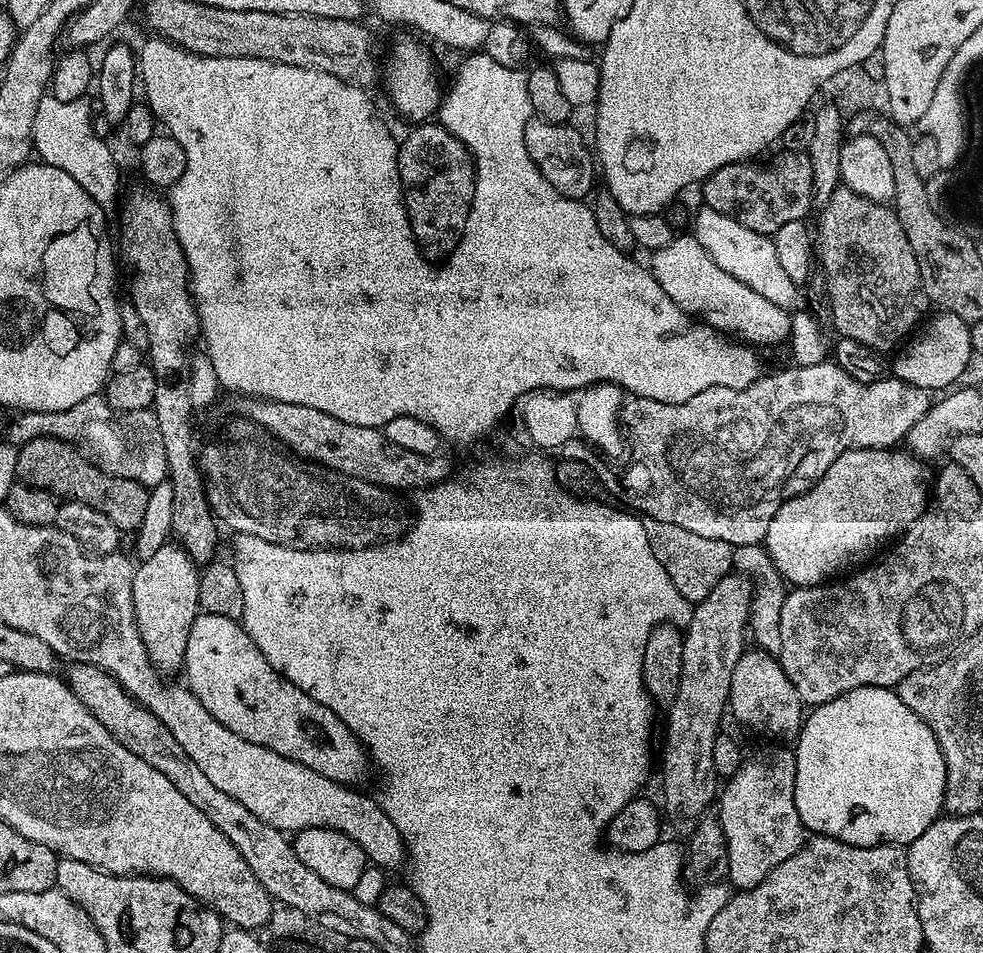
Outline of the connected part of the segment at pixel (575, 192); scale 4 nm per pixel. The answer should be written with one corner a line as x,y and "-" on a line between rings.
533,118
524,127
524,141
534,166
538,166
542,178
546,178
546,182
550,182
550,186
554,186
560,196
565,196
567,200
584,200
587,192
593,191
594,152
589,141
588,144
584,141
583,134
572,127
571,123
555,124

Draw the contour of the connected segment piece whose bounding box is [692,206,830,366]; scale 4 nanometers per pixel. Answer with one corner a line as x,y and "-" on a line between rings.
702,206
698,210
694,218
692,232
706,252
714,258
714,262
718,263
718,266
722,267
722,270
726,270
728,274
733,274
734,278
738,278
740,282
757,290
758,294
771,300
780,309
792,312
790,345
792,344
792,352
796,355
795,363
799,366
825,363
830,356
829,345
828,348
824,345
824,336
820,333
820,328
816,325
814,317
806,312
795,312
804,302
801,294
803,291
784,272
781,263
779,263
778,254
775,253
771,237
749,230
740,222
735,222
734,218
711,210
710,207

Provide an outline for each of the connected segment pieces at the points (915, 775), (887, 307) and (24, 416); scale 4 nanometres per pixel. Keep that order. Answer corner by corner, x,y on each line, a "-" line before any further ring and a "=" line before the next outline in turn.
862,686
858,690
850,690
846,694
834,698
830,702
815,705
805,715
800,735
794,741
794,751
796,754
794,806
798,806
798,818
802,818
805,829
809,833
829,836
838,842
846,842
850,846
859,848
873,848
879,844
907,846
914,842
914,838
918,838
918,834
922,834
922,830
926,830
942,815
944,791
946,790
946,762
942,758
938,738
934,738
930,726
926,726
926,722
922,722
922,718
918,718
918,714
914,714
914,710
910,710
910,706
906,706
906,702
902,702
900,695
893,689
=
843,186
830,194
819,211
820,225
814,228
814,248
818,253
819,271
820,268
824,271
833,326
845,340
862,342
877,354
891,353
925,319
924,311
930,308
918,270
918,258
914,258
906,230
902,230
895,211
887,203
862,198
862,194
854,194
854,190
=
98,395
86,398
86,402
78,402
78,406
70,406
70,410
21,412
13,417
6,436
9,444
19,446
34,442
34,438
58,438
116,478
130,478
130,482
138,482
149,490
168,479
166,446
162,442
162,430
158,430
156,413
151,410
119,412
108,405
103,395

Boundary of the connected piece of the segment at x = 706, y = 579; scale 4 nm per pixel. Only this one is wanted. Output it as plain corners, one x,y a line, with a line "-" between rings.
649,519
647,526
650,546
658,562
662,562
666,574
670,574
670,582
678,586
678,594
686,598
689,605
699,604
706,594
710,594
710,590
714,590
714,586
718,586
720,579
733,571
733,545
714,538
702,538
702,534
690,534
690,530
674,526
674,522

